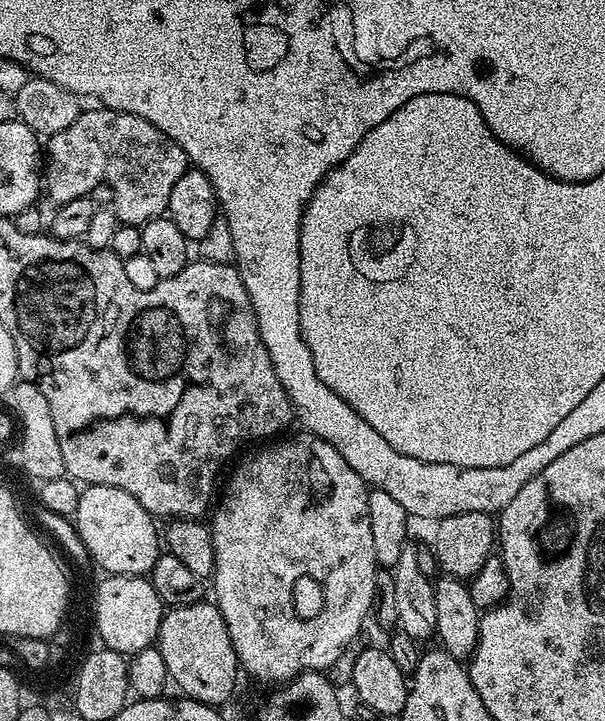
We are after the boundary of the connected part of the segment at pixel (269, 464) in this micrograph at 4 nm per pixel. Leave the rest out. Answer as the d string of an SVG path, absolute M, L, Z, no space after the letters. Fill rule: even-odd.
M285 435L257 447L260 449L253 456L246 457L237 466L236 473L228 480L228 489L225 490L224 497L222 492L210 516L214 546L214 570L210 577L211 595L212 592L216 595L216 609L226 622L226 630L230 630L230 642L236 651L239 667L243 671L245 668L254 679L261 680L264 684L272 684L268 686L283 685L287 681L295 680L303 672L324 672L332 662L337 661L340 654L353 647L352 639L359 634L364 619L369 619L372 610L374 582L378 571L374 558L374 541L370 535L370 514L366 510L369 485L365 484L363 476L359 476L355 468L350 466L350 462L342 458L338 450L334 450L330 442L326 442L322 436L303 435Z

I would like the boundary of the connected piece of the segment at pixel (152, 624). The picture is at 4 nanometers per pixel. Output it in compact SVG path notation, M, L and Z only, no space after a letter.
M111 574L103 578L105 580L94 588L96 632L100 635L99 643L112 652L119 652L125 658L131 658L138 650L153 647L156 644L156 635L160 632L166 605L154 590L151 579Z

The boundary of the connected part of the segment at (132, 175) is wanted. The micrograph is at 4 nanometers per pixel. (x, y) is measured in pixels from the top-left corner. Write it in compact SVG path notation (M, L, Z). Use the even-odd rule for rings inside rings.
M92 106L92 109L81 111L78 118L74 118L74 122L70 122L70 126L66 126L66 130L58 130L58 134L47 137L46 140L46 159L42 164L42 184L46 189L46 196L53 200L53 205L59 206L66 202L74 202L78 198L92 194L99 184L108 184L108 188L112 191L112 208L116 211L117 221L121 225L137 225L142 226L148 220L157 220L159 216L165 215L168 211L168 203L170 202L170 190L174 190L174 182L178 182L178 178L182 178L182 174L187 172L190 165L188 156L182 150L182 146L178 146L171 140L166 133L158 130L156 124L146 122L146 118L135 116L134 114L126 114L119 112L116 108L105 108L103 106Z

